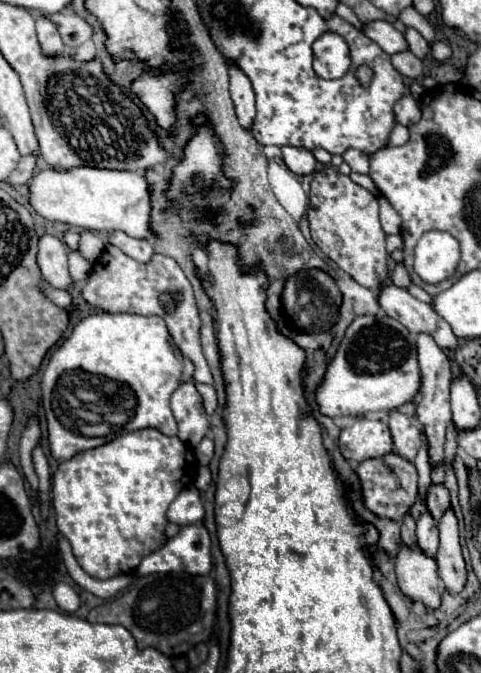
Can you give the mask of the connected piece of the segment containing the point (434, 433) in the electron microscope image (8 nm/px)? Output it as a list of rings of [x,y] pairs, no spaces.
[[[425,332],[417,334],[417,348],[419,348],[419,368],[421,368],[421,392],[417,402],[417,420],[421,424],[423,434],[427,436],[427,450],[429,450],[429,464],[431,468],[445,462],[443,444],[445,432],[451,424],[451,406],[449,406],[449,384],[451,384],[451,364],[447,354],[433,342],[433,338]]]

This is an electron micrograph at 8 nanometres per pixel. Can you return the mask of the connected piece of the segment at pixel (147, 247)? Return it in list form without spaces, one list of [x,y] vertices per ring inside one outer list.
[[[119,230],[109,234],[109,244],[119,248],[121,252],[125,252],[127,256],[131,256],[137,262],[149,262],[149,258],[155,252],[151,246],[151,240],[137,240],[137,238],[131,238]]]

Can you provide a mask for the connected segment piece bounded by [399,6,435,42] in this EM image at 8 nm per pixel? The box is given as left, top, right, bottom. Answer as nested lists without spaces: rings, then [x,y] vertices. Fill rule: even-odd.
[[[413,6],[405,8],[405,10],[399,14],[399,20],[401,20],[405,26],[411,26],[411,28],[419,30],[427,42],[431,42],[431,40],[435,38],[435,32],[433,32],[433,28],[429,26],[429,22],[427,22]]]

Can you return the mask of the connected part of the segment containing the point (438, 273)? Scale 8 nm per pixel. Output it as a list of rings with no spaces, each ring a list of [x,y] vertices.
[[[439,230],[425,232],[415,248],[415,272],[423,282],[437,284],[449,278],[459,264],[459,242]]]

